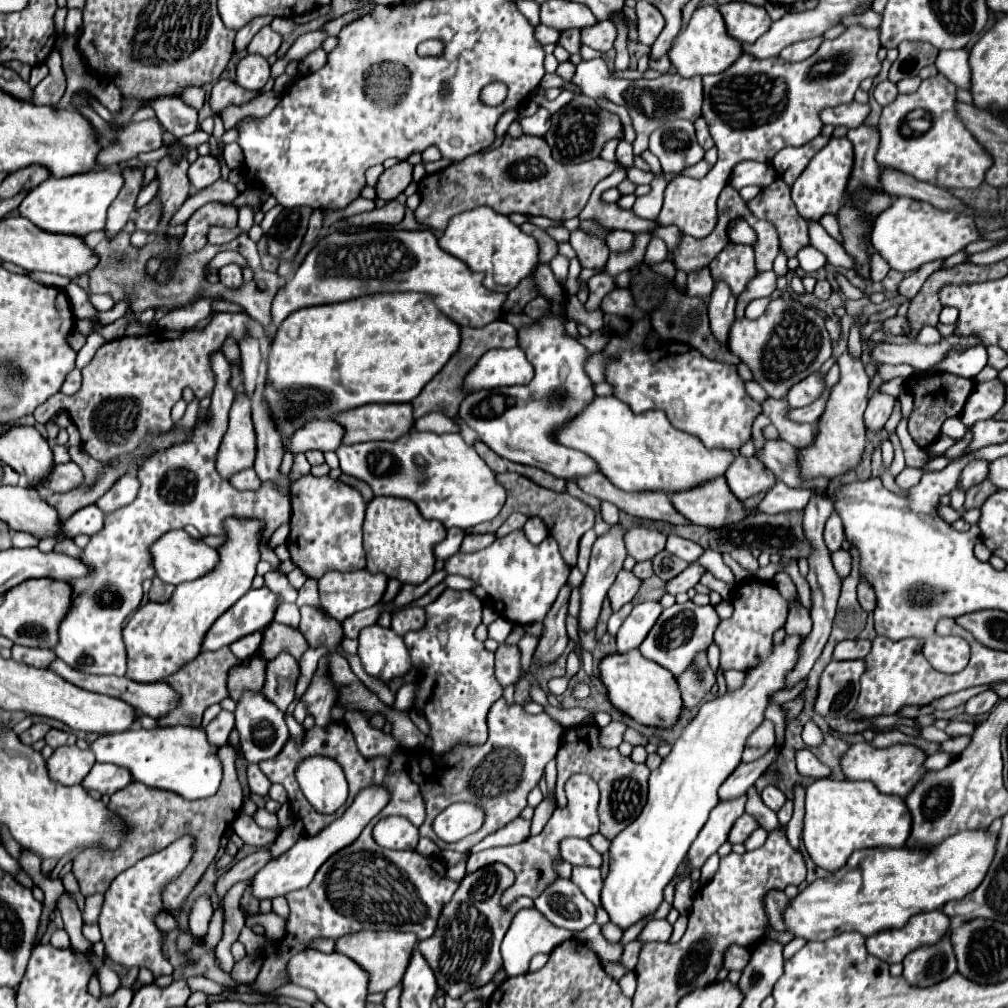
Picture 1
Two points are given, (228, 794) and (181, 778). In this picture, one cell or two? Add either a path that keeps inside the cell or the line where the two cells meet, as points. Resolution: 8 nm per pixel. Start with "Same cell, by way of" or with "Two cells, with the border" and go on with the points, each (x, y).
Two cells, with the border (156, 789), (169, 790), (171, 793), (185, 798), (187, 801), (210, 798), (219, 790), (222, 781), (223, 768), (221, 763)

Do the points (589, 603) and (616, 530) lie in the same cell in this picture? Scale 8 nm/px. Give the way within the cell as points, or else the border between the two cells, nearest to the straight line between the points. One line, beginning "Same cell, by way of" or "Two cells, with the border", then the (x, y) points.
Same cell, by way of (602, 567)

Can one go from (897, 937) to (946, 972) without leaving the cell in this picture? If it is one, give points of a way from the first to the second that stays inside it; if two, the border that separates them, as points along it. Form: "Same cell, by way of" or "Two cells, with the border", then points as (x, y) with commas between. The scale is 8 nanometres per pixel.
Two cells, with the border (902, 963), (910, 952), (917, 950), (919, 947), (939, 942), (942, 936), (945, 936), (950, 931)

